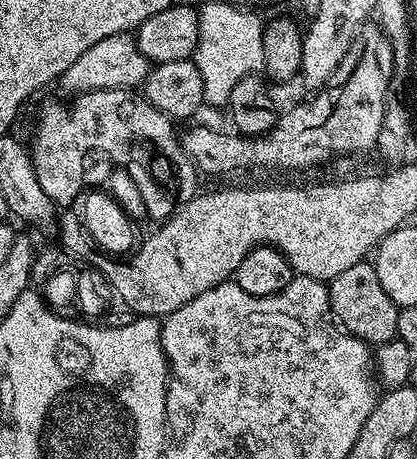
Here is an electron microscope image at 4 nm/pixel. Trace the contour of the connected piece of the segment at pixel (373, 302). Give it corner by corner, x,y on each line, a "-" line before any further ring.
362,261
351,265
339,277
328,280
329,308
334,320
349,334
370,345
390,343
397,338
397,312
399,308
379,282
379,273
372,262

